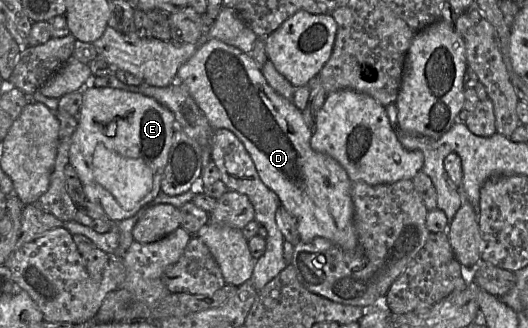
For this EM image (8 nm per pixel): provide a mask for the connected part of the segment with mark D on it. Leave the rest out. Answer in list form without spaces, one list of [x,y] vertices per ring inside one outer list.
[[[211,39],[201,45],[195,54],[180,67],[173,83],[186,86],[214,130],[230,130],[243,143],[255,164],[261,181],[276,193],[281,205],[296,218],[302,242],[310,242],[322,237],[344,250],[350,251],[357,247],[351,180],[335,159],[312,149],[310,144],[312,127],[305,122],[302,112],[292,101],[278,94],[267,83],[261,69],[250,54],[220,40]]]

